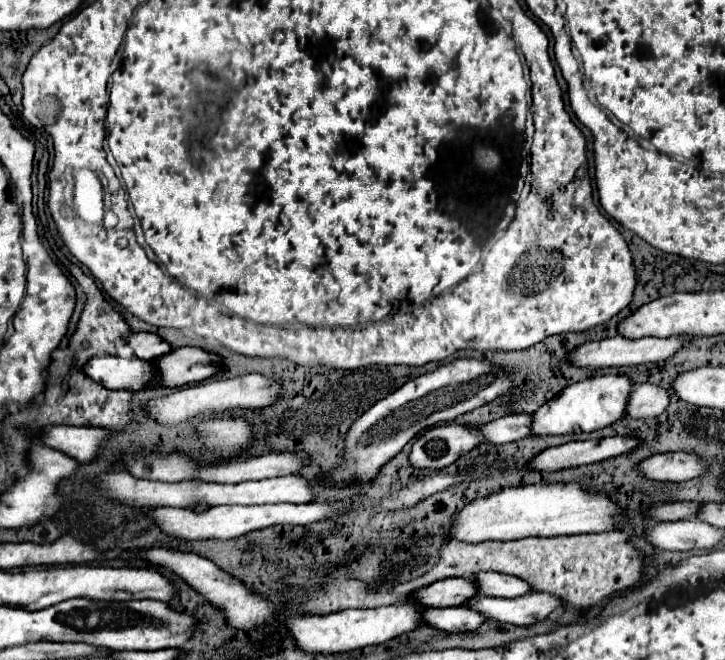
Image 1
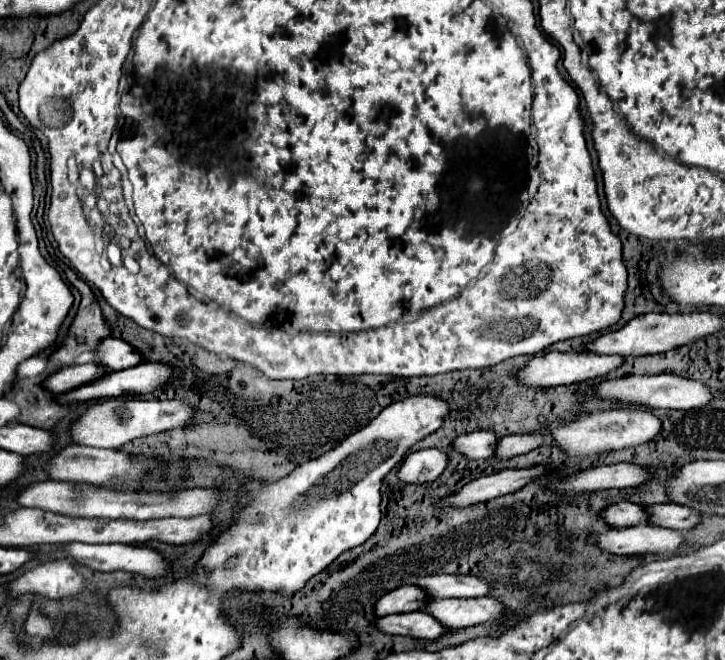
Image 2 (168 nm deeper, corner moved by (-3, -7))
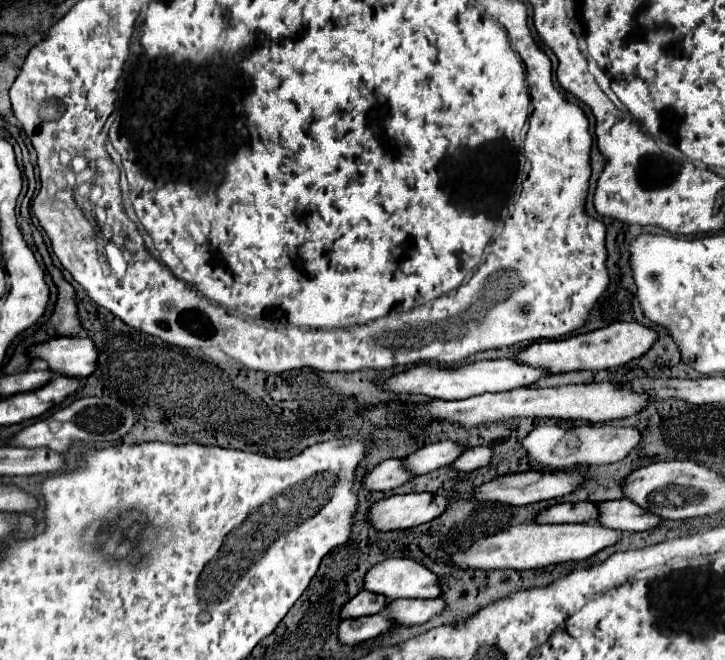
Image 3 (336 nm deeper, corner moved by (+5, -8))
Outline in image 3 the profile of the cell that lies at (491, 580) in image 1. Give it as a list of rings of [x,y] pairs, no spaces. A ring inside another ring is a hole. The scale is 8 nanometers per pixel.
[[[391,558],[373,566],[365,576],[365,590],[395,598],[439,598],[441,582],[425,566],[409,558]]]

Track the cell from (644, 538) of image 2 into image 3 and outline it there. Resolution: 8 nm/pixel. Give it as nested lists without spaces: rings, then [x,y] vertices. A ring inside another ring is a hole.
[[[599,522],[585,524],[519,524],[501,530],[493,536],[477,540],[467,552],[455,554],[453,564],[459,568],[479,568],[479,570],[537,570],[549,564],[561,564],[569,560],[587,560],[599,550],[613,546],[615,542],[629,536],[629,532],[605,528]]]

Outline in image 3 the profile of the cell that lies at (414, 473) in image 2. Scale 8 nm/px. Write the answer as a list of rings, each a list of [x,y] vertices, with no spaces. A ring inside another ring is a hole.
[[[385,460],[375,470],[371,470],[363,482],[369,490],[383,492],[383,490],[393,490],[397,486],[403,486],[411,478],[413,478],[413,472],[409,472],[403,466],[403,460]]]

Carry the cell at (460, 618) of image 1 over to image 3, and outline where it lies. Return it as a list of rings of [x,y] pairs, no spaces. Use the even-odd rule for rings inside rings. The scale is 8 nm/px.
[[[385,614],[343,620],[339,626],[339,640],[343,644],[361,644],[365,640],[377,638],[383,632],[389,632],[393,626],[393,620],[389,620]]]

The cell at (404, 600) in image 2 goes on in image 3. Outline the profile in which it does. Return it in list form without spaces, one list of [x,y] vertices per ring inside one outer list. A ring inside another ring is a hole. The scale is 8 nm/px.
[[[361,590],[353,600],[349,600],[343,610],[341,610],[341,618],[361,618],[361,616],[373,616],[379,614],[383,610],[387,610],[389,600],[383,596],[377,596],[375,592],[369,590]]]

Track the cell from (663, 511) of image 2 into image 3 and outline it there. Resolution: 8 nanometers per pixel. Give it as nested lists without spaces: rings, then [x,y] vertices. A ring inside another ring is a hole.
[[[629,498],[599,502],[597,506],[601,510],[599,524],[607,528],[615,528],[623,532],[645,532],[661,524],[661,516],[647,512]]]

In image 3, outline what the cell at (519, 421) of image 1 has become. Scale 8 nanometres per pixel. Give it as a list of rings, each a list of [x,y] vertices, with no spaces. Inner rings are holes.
[[[441,440],[441,442],[435,442],[435,444],[423,446],[415,454],[407,456],[405,466],[415,476],[427,474],[427,472],[433,472],[437,468],[453,464],[453,460],[457,460],[463,454],[463,450],[465,450],[463,444],[457,444],[453,440]]]

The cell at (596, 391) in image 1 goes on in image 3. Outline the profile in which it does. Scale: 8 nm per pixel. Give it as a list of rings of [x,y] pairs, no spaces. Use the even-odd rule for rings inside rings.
[[[467,448],[463,452],[463,456],[459,456],[459,460],[453,462],[453,468],[459,470],[459,472],[471,472],[471,470],[477,470],[481,466],[487,466],[493,458],[493,450],[491,448]]]

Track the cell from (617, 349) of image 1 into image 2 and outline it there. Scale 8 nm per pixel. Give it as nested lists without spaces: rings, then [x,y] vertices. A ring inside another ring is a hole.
[[[549,351],[545,355],[535,355],[525,367],[521,367],[515,373],[515,379],[525,383],[527,387],[537,387],[537,389],[549,389],[557,385],[573,385],[573,383],[583,383],[587,379],[603,377],[609,371],[617,369],[623,363],[623,357],[617,355],[593,355],[593,353],[559,353],[559,351]]]

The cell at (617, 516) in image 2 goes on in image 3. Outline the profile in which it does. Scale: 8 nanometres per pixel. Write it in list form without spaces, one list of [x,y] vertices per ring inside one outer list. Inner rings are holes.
[[[593,502],[557,504],[543,510],[537,516],[539,524],[563,524],[563,522],[595,522],[599,520],[599,508]]]

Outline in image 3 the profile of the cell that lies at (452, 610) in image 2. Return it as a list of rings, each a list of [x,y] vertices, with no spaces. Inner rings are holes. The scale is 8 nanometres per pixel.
[[[393,600],[389,602],[385,614],[401,626],[413,626],[413,624],[425,624],[433,616],[441,614],[445,610],[445,600]]]

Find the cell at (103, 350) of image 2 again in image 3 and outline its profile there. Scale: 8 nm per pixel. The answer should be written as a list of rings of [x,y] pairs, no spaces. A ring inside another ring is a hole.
[[[89,336],[51,338],[29,350],[33,358],[49,362],[49,368],[63,376],[87,378],[97,370],[97,346]]]

